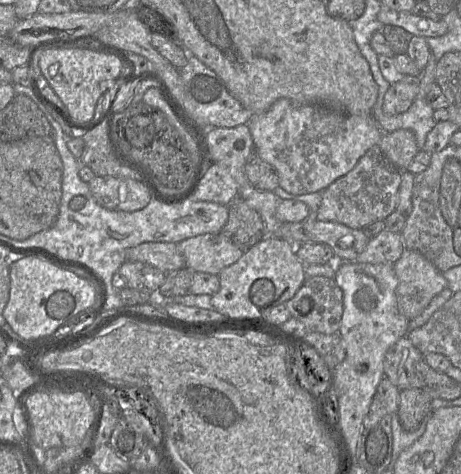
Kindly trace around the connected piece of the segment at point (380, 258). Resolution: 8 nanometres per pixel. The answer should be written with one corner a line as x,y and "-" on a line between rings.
382,230
376,236
371,237
365,249
355,258
358,263
394,263
403,253
401,233

